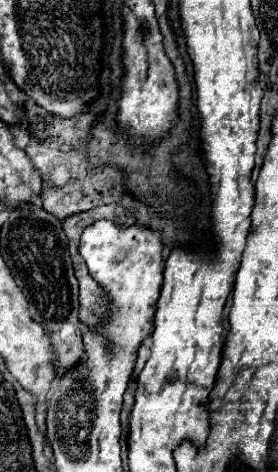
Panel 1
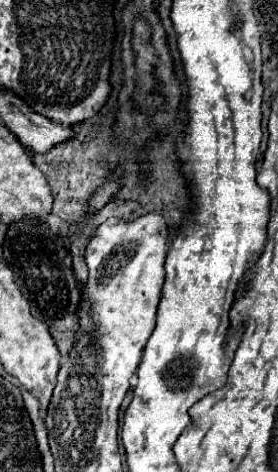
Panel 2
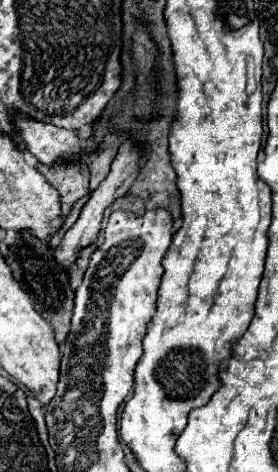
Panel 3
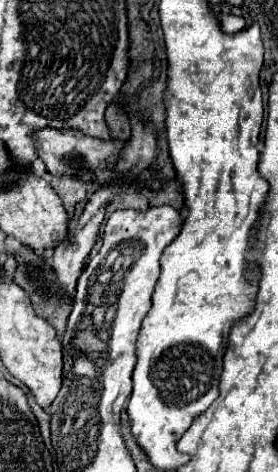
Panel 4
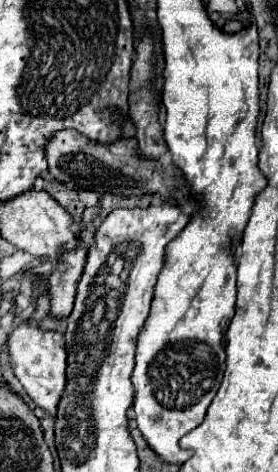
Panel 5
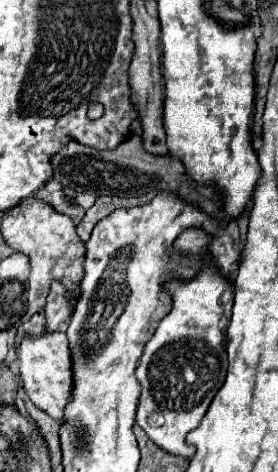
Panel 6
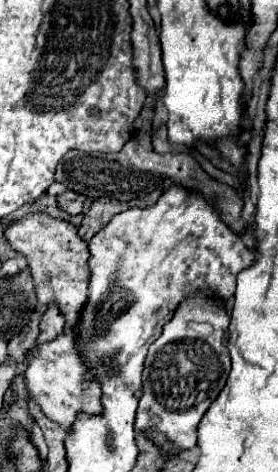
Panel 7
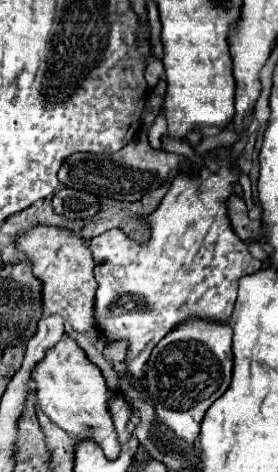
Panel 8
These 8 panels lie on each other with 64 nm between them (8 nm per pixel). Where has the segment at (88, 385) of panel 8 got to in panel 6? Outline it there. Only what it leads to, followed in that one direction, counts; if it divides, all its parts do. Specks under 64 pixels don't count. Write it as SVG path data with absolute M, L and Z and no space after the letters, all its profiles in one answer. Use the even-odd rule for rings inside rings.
M50 332L42 336L24 334L22 342L16 348L16 358L20 362L20 382L28 394L28 398L54 420L62 420L62 410L70 400L72 392L72 366L70 366L70 350L64 332Z

